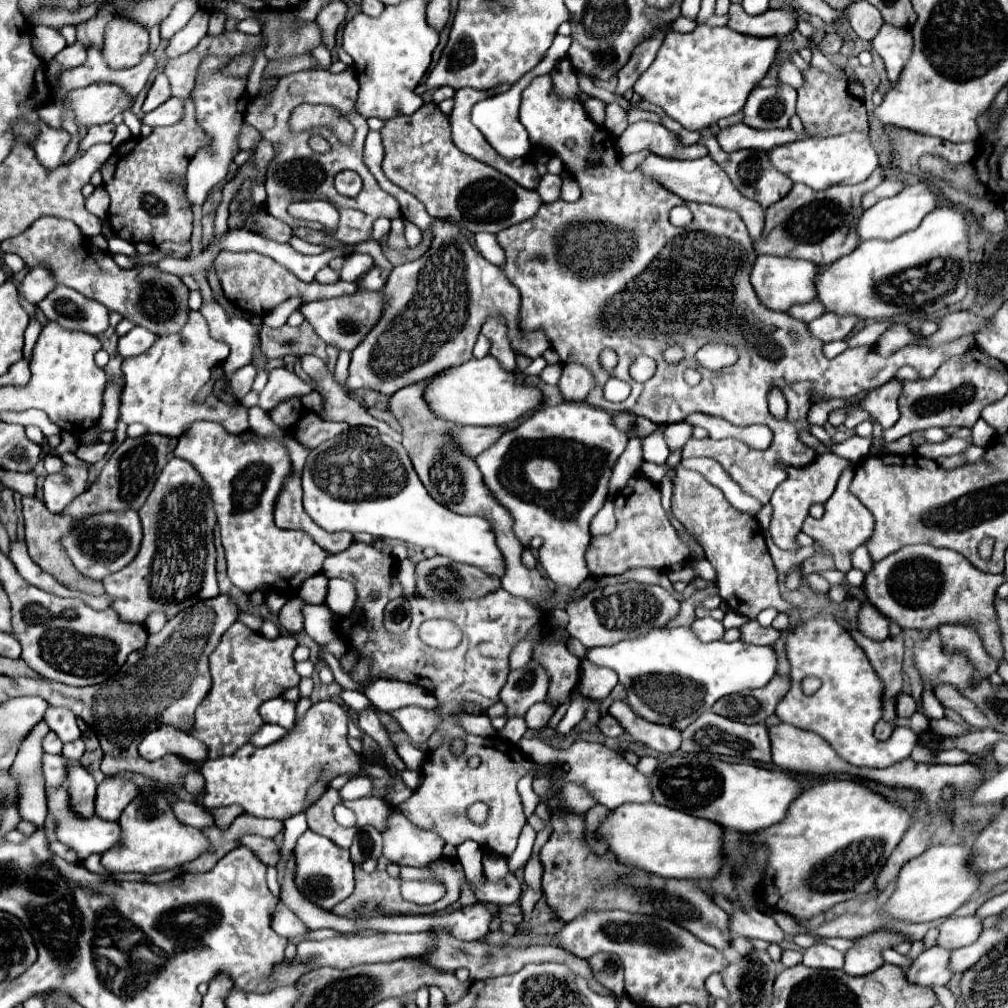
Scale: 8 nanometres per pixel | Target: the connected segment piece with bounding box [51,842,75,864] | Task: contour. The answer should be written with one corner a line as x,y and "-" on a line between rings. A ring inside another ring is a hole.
51,842
51,852
53,854
57,854
57,856
61,856
63,860
67,860
67,862
75,862
75,852
71,852
65,844
61,844
61,842

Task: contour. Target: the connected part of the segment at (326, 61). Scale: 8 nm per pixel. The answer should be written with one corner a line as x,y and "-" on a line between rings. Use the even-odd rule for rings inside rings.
323,44
317,46
317,48
311,52
311,56
313,56
313,60
317,60
317,66
319,66
319,68
329,68
329,64
331,64
331,54
329,54
327,48
323,48

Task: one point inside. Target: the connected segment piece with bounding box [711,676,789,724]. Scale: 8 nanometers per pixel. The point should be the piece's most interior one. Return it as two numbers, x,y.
751,707

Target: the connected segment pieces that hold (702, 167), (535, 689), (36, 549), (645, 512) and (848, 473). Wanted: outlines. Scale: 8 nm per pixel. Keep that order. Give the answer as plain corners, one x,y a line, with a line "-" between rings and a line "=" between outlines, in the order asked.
651,154
649,158
645,158
645,162
639,168
649,178
655,178
659,184
663,184
667,190
671,190
685,202
705,202
711,206
723,206
727,210
735,210
741,216
741,220
745,220
749,236
753,240
759,240
761,230
763,230
765,210
757,202
753,202
753,200
745,198
741,192
737,192
737,188
729,180
729,176
719,168
717,162
713,162
713,158
703,156
703,158
695,158
695,160
669,160
669,158
=
535,662
525,664
509,674
501,690
501,702
507,706
507,718
523,716
533,704
543,702
547,696
547,674
=
23,496
23,518
25,518
25,542
27,542
27,550
29,550
29,556
31,560
41,568
45,570
47,574
51,574
57,582
61,582
63,586
71,588
71,590
79,590
79,592
87,592
87,594
93,594
93,596
101,596
105,590
103,590
103,584
101,582
95,582
95,580
85,580
83,576
79,576
79,572
75,570
75,566
71,564
71,560
65,556
59,540
61,536
65,536
67,532
71,532
73,528
73,518
71,516
59,516
59,514
53,514
45,508
44,503
36,496
=
633,476
615,498
615,516
617,526
611,534
591,538
591,544
587,548
587,568
591,576
621,574
637,566
667,570
671,564
685,562
689,558
687,548
681,544
675,528
665,516
659,488
655,488
651,480
643,476
=
853,468
845,470
839,478
839,484
833,492
833,496
827,500
825,504
825,514
821,520
815,518
807,518
803,524
803,532
809,534
815,542
819,542
823,546
823,550
833,558
833,562
839,566
839,572
849,572
851,570
851,560
849,560
849,552
857,546
861,546
873,532
873,516
871,512
851,494
849,486
853,480

